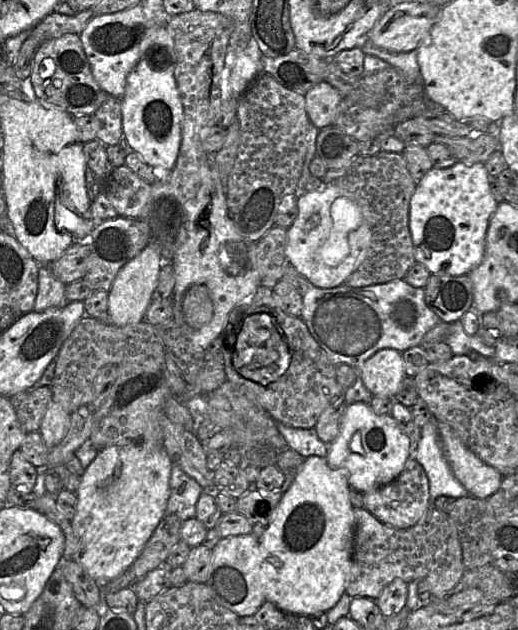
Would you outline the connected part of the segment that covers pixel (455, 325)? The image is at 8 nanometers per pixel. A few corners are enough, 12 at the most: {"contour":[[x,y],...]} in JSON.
{"contour":[[462,318],[451,323],[444,343],[454,355],[495,356],[478,333],[464,331]]}

